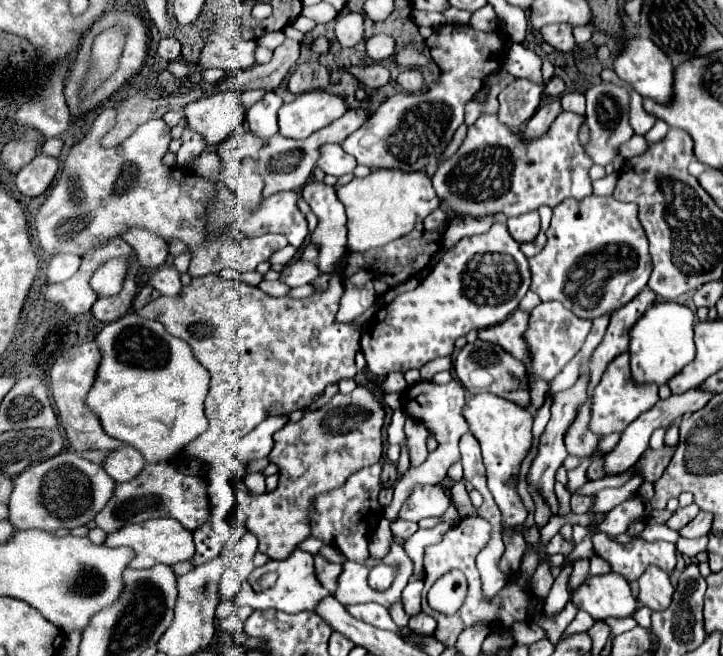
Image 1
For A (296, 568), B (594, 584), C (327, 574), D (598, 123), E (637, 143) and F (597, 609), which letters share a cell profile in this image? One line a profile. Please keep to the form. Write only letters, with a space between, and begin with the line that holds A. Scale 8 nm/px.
A
B F
C
D
E

